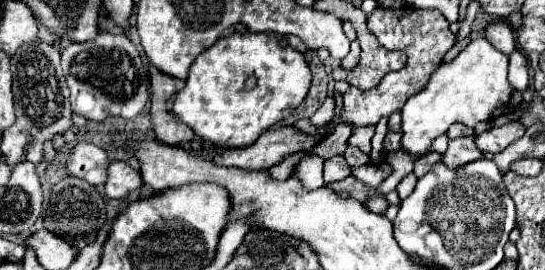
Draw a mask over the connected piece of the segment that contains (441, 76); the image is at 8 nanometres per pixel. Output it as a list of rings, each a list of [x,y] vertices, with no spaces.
[[[484,37],[472,39],[470,45],[452,63],[442,63],[434,71],[434,75],[424,91],[420,91],[418,95],[412,95],[406,101],[406,105],[402,107],[402,131],[404,131],[402,149],[412,155],[424,155],[430,149],[432,141],[438,135],[444,135],[452,123],[464,123],[466,127],[474,127],[480,121],[490,121],[490,119],[506,113],[506,103],[510,103],[510,99],[516,91],[516,89],[512,89],[512,85],[506,79],[506,69],[508,69],[508,55],[494,49],[494,45],[490,45],[490,41],[486,41]]]

